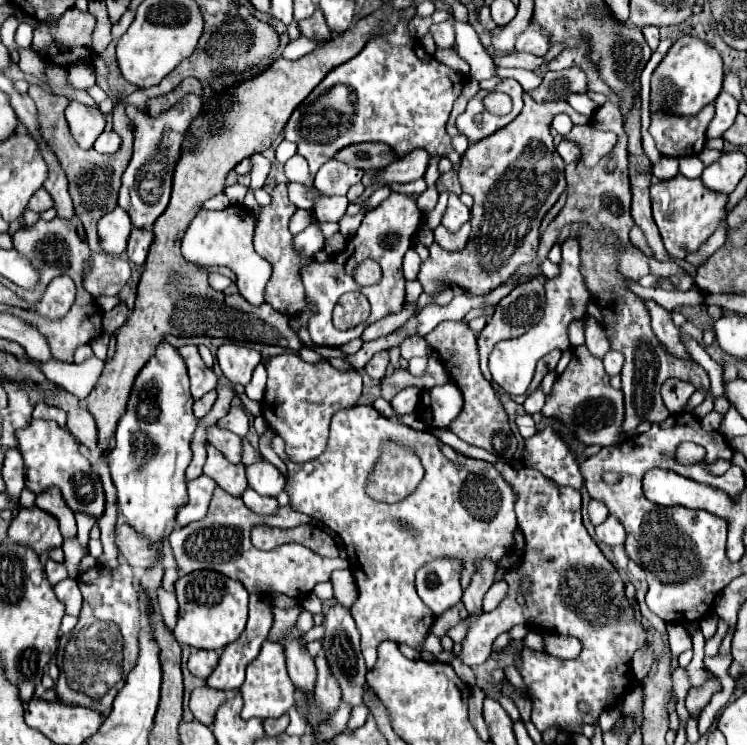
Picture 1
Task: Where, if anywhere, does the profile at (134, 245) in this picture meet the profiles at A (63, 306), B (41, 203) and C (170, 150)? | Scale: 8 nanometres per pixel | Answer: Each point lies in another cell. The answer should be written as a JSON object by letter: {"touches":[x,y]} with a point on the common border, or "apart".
{"A":"apart","B":"apart","C":{"touches":[142,228]}}

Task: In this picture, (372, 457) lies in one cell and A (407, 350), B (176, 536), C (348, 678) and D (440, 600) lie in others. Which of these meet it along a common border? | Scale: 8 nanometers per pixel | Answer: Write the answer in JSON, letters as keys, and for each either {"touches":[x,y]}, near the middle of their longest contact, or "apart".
{"A":"apart","B":{"touches":[302,512]},"C":{"touches":[360,640]},"D":{"touches":[424,564]}}

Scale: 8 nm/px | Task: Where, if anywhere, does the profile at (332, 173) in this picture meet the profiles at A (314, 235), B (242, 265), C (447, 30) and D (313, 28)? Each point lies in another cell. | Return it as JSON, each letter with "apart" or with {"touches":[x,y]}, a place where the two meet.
{"A":"apart","B":"apart","C":"apart","D":"apart"}

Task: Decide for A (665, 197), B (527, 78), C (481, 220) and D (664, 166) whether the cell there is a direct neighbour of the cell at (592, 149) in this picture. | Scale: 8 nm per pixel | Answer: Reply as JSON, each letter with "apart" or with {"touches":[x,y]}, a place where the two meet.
{"A":"apart","B":"apart","C":{"touches":[581,124]},"D":"apart"}

